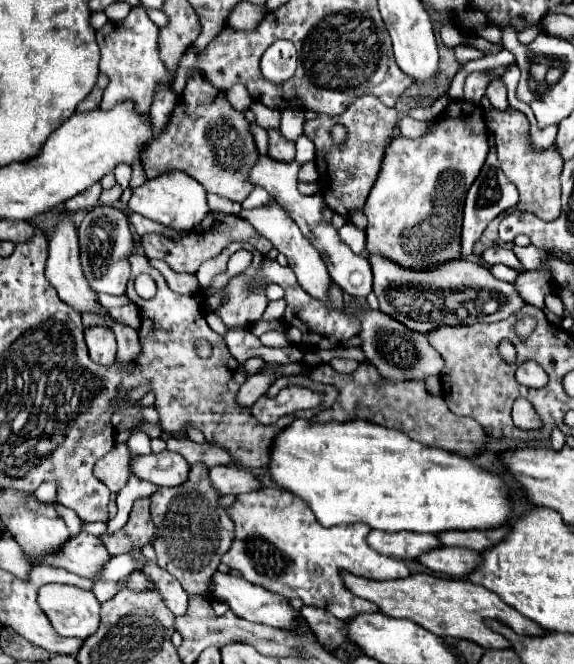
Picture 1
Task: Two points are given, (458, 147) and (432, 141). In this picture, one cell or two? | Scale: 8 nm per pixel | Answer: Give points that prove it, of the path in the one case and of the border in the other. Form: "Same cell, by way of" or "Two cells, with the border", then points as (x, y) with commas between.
Same cell, by way of (457, 148)

